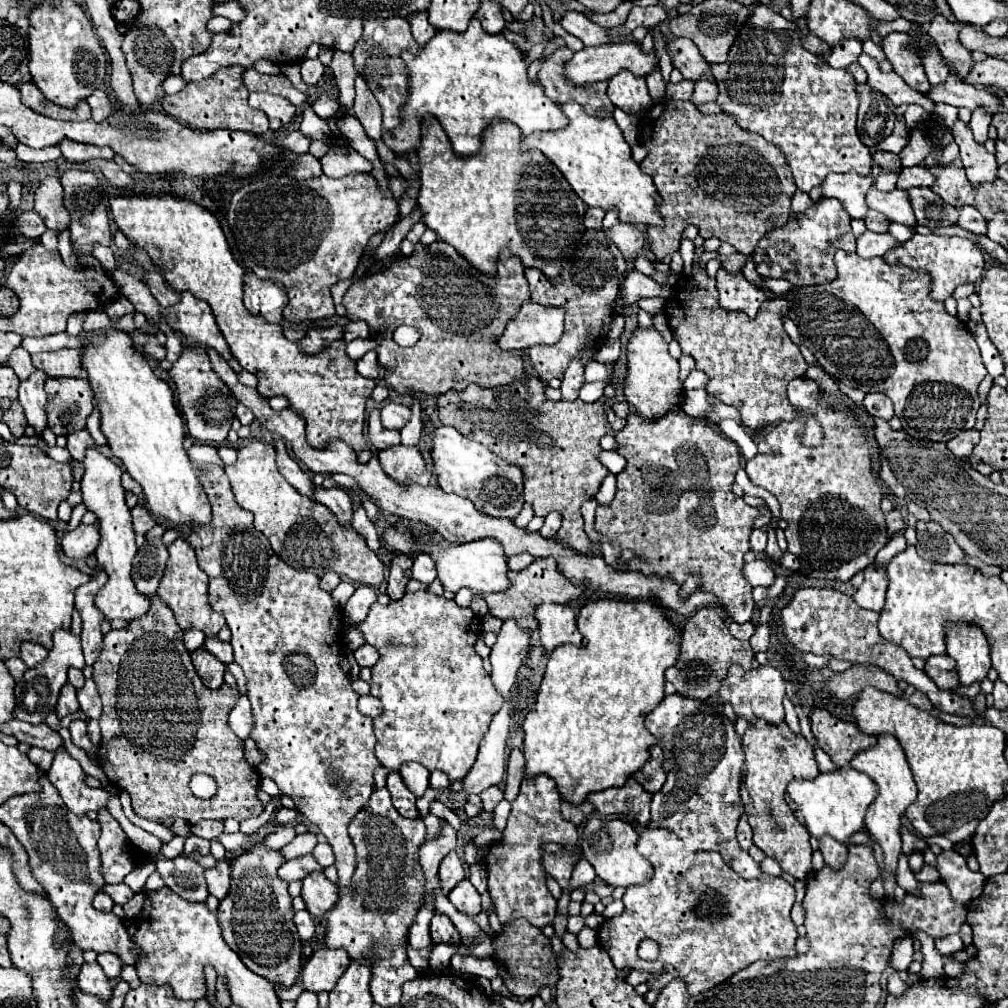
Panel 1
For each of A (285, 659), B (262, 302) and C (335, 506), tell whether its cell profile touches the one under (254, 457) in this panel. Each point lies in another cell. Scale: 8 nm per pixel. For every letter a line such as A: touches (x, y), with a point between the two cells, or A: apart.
A: touches (262, 532)
B: apart
C: touches (331, 511)

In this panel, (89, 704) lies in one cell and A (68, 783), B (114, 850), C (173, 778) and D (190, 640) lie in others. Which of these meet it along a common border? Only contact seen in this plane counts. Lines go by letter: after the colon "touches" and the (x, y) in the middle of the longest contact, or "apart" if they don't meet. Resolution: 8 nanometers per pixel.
A: apart
B: apart
C: touches (99, 696)
D: apart

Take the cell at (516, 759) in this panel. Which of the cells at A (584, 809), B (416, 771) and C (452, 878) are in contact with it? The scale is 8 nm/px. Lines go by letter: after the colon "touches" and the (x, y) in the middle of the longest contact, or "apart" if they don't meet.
A: apart
B: apart
C: apart

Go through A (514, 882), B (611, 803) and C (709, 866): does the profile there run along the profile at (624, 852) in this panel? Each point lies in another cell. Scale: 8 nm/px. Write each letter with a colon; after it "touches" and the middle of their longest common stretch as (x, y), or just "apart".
A: touches (579, 837)
B: touches (617, 816)
C: touches (647, 860)

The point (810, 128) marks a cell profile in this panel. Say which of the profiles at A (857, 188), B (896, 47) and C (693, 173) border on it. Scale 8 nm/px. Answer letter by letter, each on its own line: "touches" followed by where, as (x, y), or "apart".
A: touches (844, 172)
B: apart
C: touches (769, 142)

